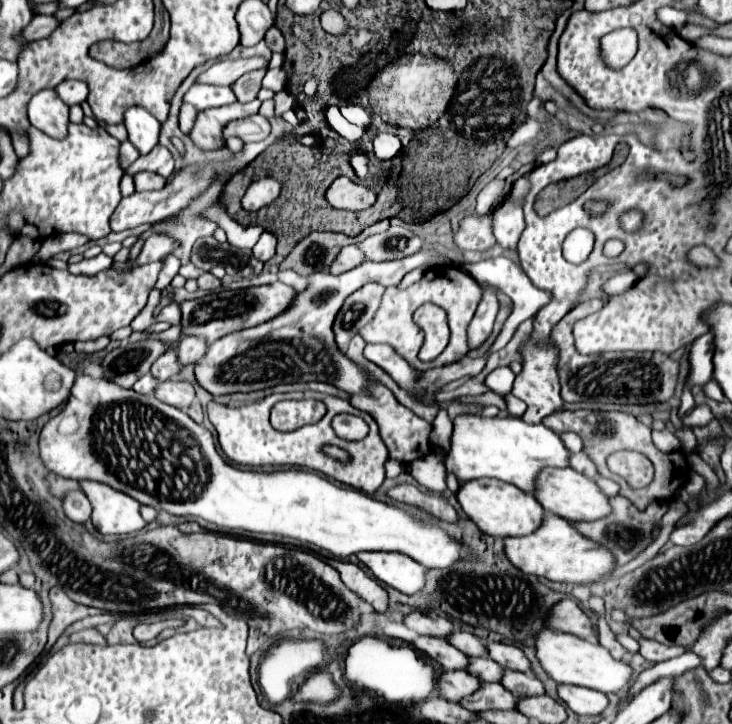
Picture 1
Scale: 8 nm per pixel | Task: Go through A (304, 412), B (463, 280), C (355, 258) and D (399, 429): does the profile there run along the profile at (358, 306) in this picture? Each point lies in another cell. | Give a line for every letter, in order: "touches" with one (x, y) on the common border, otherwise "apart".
A: apart
B: touches (375, 312)
C: apart
D: touches (341, 308)

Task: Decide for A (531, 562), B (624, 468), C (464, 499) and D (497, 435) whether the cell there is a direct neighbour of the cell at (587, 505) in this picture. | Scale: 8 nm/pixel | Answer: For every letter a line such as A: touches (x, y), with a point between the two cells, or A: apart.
A: touches (560, 516)
B: apart
C: touches (539, 502)
D: touches (542, 470)

